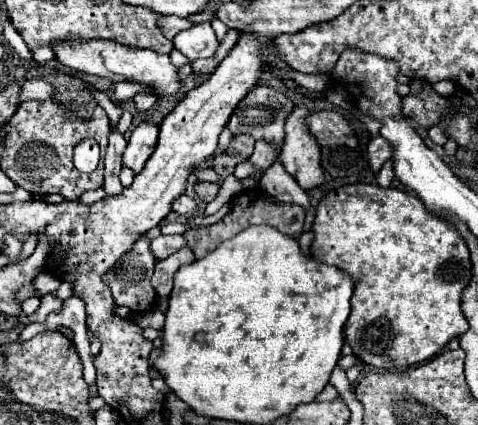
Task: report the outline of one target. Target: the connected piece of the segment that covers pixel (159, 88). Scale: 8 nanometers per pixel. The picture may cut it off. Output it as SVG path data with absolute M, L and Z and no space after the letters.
M70 37L68 41L56 41L52 45L52 51L56 59L72 67L76 71L88 73L88 75L98 75L98 77L108 77L112 81L142 81L150 85L156 93L156 97L164 99L170 95L176 95L182 87L178 79L178 69L170 63L168 55L160 55L150 49L130 49L114 41L104 41L104 39L92 39L92 41L80 41L78 37Z

